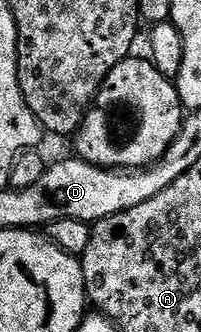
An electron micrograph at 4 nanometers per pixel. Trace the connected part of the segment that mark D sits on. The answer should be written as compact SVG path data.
M175 140L159 160L136 169L107 169L71 157L64 163L47 166L39 182L31 187L16 189L18 223L22 228L38 229L60 219L80 219L90 225L147 202L179 177L178 142Z

